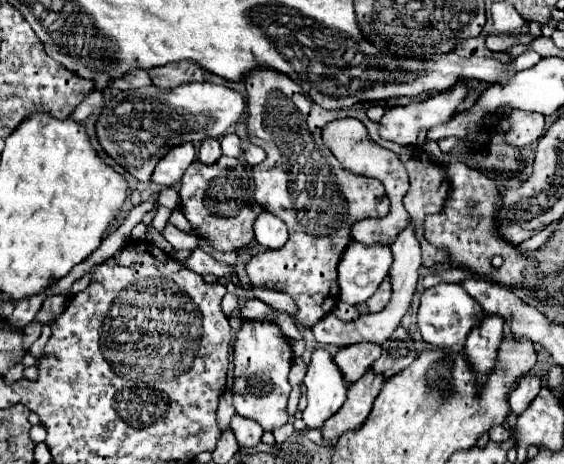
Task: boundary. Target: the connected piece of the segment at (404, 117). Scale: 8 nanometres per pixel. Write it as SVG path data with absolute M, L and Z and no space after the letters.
M462 81L458 85L454 85L452 89L444 91L444 93L438 93L426 101L418 101L418 103L410 103L406 107L392 107L388 109L382 119L378 121L378 133L382 139L386 141L394 141L394 143L400 143L400 145L414 145L414 139L418 139L418 133L422 129L430 129L434 125L440 125L440 123L446 123L452 119L456 107L460 103L464 103L468 95L468 85L464 85Z

